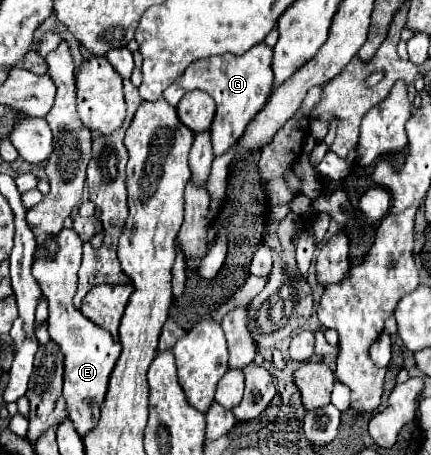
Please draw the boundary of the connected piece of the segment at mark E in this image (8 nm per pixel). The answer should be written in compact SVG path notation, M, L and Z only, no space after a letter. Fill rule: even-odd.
M63 229L57 235L53 235L53 243L57 245L55 253L49 253L45 245L37 247L33 255L31 273L49 301L49 335L65 353L63 397L67 401L67 417L73 421L75 431L81 437L85 437L99 421L99 407L105 401L109 377L117 363L117 355L121 353L121 345L113 341L113 337L105 329L89 323L89 319L85 319L81 311L73 307L83 241L73 229Z

